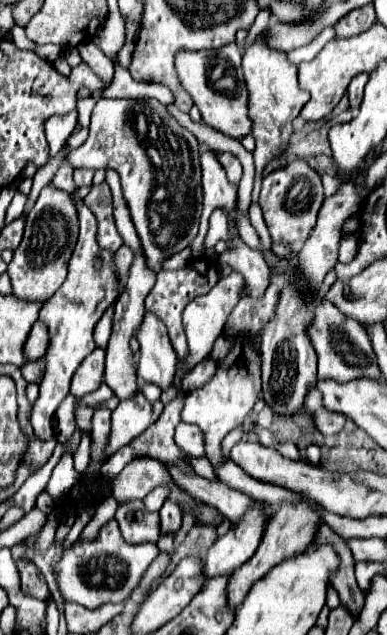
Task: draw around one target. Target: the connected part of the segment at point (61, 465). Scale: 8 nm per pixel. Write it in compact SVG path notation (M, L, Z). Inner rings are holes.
M63 455L61 461L57 463L57 467L53 469L53 475L49 479L47 485L47 493L51 495L53 503L57 507L61 507L65 503L65 497L69 493L69 489L79 481L79 473L73 469L73 455Z

